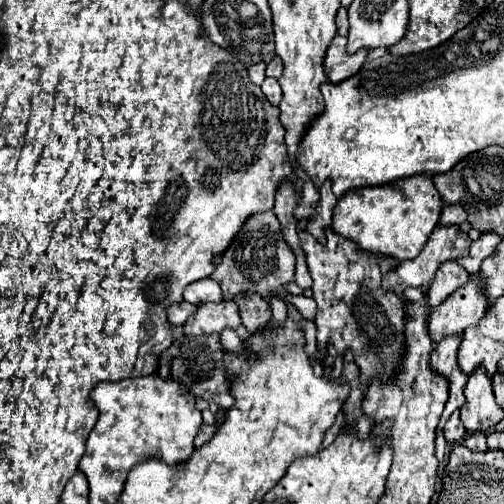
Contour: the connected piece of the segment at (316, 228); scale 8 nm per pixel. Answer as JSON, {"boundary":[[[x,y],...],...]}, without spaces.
{"boundary":[[[323,182],[321,188],[319,188],[319,192],[321,192],[321,200],[315,206],[315,214],[309,218],[307,230],[319,242],[325,242],[325,228],[331,226],[331,216],[333,216],[333,208],[335,208],[337,196],[331,190],[331,182]]]}

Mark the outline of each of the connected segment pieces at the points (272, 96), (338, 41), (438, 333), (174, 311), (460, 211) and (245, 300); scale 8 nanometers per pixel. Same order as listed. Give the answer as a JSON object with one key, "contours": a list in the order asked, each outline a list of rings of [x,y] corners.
{"contours":[[[[265,78],[265,82],[261,84],[261,90],[263,94],[267,96],[267,100],[273,104],[273,106],[279,106],[281,102],[281,86],[275,78]]],[[[337,34],[331,40],[331,46],[329,46],[327,56],[325,56],[325,70],[327,70],[329,78],[331,78],[331,82],[335,82],[335,84],[349,78],[351,74],[355,74],[353,68],[357,68],[357,66],[351,66],[353,56],[347,54],[345,46],[347,46],[347,38]]],[[[471,274],[469,282],[449,296],[441,306],[433,308],[429,314],[429,334],[433,346],[443,338],[443,334],[463,334],[469,324],[477,324],[489,308],[485,298],[485,288],[481,286],[481,274]]],[[[181,302],[181,304],[173,304],[167,310],[167,320],[169,324],[185,324],[189,316],[195,314],[195,306],[189,302]]],[[[447,204],[445,208],[443,208],[443,212],[441,212],[441,220],[439,220],[439,224],[445,224],[445,226],[449,226],[449,224],[463,224],[467,220],[467,212],[465,212],[465,208],[461,206],[461,204]]],[[[237,294],[233,300],[239,306],[241,324],[249,332],[263,328],[271,320],[271,308],[259,294]]]]}

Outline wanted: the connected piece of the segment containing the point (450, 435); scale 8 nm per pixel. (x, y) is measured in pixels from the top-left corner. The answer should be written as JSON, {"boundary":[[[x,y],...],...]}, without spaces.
{"boundary":[[[455,410],[455,412],[451,414],[451,418],[449,418],[449,422],[445,424],[443,432],[445,432],[447,442],[451,442],[451,444],[457,444],[457,442],[461,442],[461,440],[465,438],[467,430],[465,430],[461,418],[459,418],[459,410]]]}

